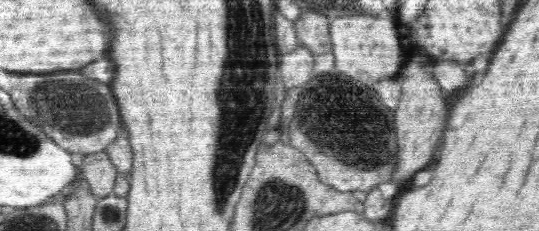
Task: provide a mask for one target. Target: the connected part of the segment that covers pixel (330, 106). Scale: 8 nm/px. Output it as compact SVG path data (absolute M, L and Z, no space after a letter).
M333 68L329 72L314 74L302 85L301 98L295 106L295 118L289 124L289 143L303 152L307 161L316 169L319 181L341 192L361 190L367 192L378 185L391 182L395 172L398 141L393 126L394 111L383 106L372 87L367 87L347 74Z

